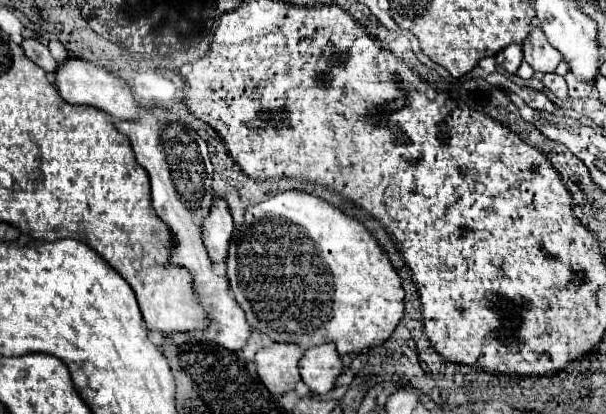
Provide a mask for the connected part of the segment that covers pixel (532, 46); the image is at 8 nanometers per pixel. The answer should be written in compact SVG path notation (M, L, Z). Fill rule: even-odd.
M534 27L528 37L522 43L524 49L524 61L530 63L530 67L534 71L542 71L542 73L552 73L560 61L564 59L560 51L556 51L544 37L540 27Z

